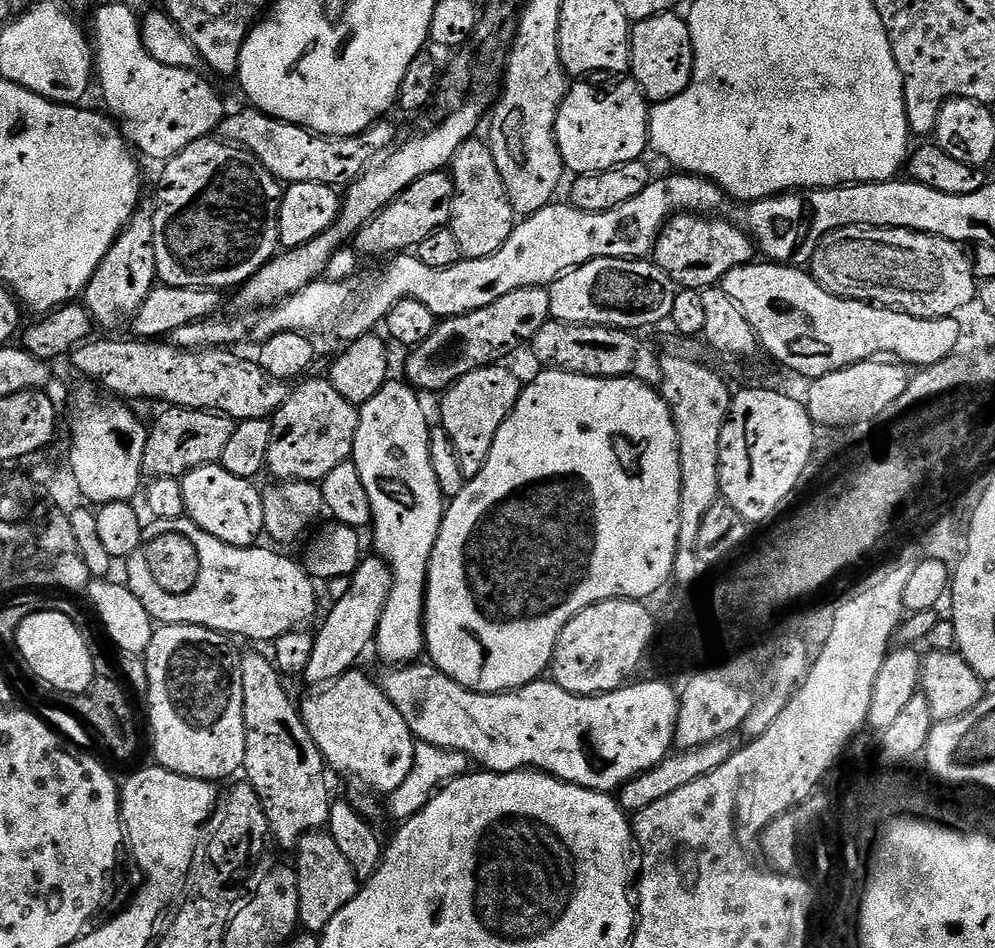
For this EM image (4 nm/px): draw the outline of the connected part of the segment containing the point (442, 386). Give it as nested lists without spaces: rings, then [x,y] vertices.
[[[547,287],[514,290],[514,294],[506,294],[506,298],[498,298],[498,302],[482,306],[482,310],[441,319],[434,334],[430,334],[426,342],[407,353],[408,361],[404,364],[407,383],[421,393],[443,393],[466,374],[495,365],[515,348],[523,344],[525,347],[549,319],[550,298]]]

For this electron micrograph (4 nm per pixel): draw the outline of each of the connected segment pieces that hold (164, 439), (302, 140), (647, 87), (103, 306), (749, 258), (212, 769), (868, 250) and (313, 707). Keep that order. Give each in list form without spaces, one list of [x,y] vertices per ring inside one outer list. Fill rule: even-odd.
[[[171,406],[165,407],[163,411],[164,413],[148,428],[143,471],[145,477],[182,478],[190,470],[220,461],[222,450],[226,450],[226,442],[230,442],[230,434],[234,434],[237,421],[220,412],[203,412]]]
[[[251,106],[245,109],[245,112],[236,112],[233,116],[232,113],[225,115],[218,129],[219,135],[227,143],[255,154],[269,174],[285,185],[318,182],[347,186],[363,176],[377,157],[387,153],[397,143],[396,132],[388,122],[373,124],[361,136],[318,136],[293,121],[275,120]]]
[[[675,11],[663,12],[654,18],[637,20],[630,28],[630,76],[652,104],[661,104],[682,94],[682,90],[686,90],[686,86],[692,81],[694,46],[687,19],[683,15],[676,15]]]
[[[137,211],[132,221],[117,236],[116,244],[110,246],[106,258],[82,293],[82,303],[99,327],[100,324],[104,328],[124,328],[127,324],[129,327],[135,321],[137,310],[146,302],[153,288],[157,287],[153,242],[151,211]]]
[[[677,214],[660,231],[654,249],[654,263],[672,279],[673,284],[680,288],[703,290],[719,285],[731,268],[753,263],[758,249],[752,237],[739,223],[731,224],[728,220],[716,219],[720,218],[713,218],[708,214]]]
[[[166,624],[157,627],[152,634],[152,641],[148,651],[143,653],[142,659],[146,672],[149,675],[149,690],[146,695],[148,701],[148,724],[152,727],[152,752],[156,755],[155,763],[161,768],[170,770],[174,774],[182,774],[199,780],[221,782],[227,776],[239,773],[244,766],[246,754],[246,726],[244,725],[244,703],[242,702],[242,659],[241,653],[236,653],[236,648],[231,639],[222,632],[215,632],[202,626],[190,626],[189,624]]]
[[[850,226],[849,228],[834,230],[822,237],[816,249],[813,250],[810,257],[810,275],[828,292],[833,292],[835,296],[845,296],[847,300],[862,300],[872,306],[883,306],[918,318],[926,318],[927,320],[941,320],[947,316],[955,317],[960,314],[956,312],[960,312],[963,308],[968,308],[971,304],[974,304],[978,296],[978,281],[972,269],[972,261],[969,253],[961,245],[955,244],[953,240],[922,234],[921,232],[911,232],[905,228],[859,228],[858,226]]]
[[[360,671],[348,672],[317,691],[317,696],[299,705],[300,715],[331,771],[333,768],[344,776],[354,776],[371,793],[391,794],[410,775],[417,739],[383,687]]]

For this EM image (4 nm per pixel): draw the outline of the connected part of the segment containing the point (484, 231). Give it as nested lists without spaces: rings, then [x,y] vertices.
[[[480,138],[467,140],[452,159],[450,172],[454,177],[450,227],[454,238],[458,238],[458,247],[462,250],[464,259],[477,260],[493,256],[502,250],[502,246],[506,246],[506,238],[510,238],[518,217],[508,201],[502,174],[498,174],[498,166],[494,163],[492,147]]]

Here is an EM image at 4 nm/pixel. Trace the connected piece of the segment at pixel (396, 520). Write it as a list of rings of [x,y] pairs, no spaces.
[[[389,379],[374,398],[359,405],[360,421],[352,447],[351,463],[362,478],[362,486],[366,486],[366,498],[370,498],[370,533],[376,539],[375,551],[392,569],[390,598],[386,598],[386,610],[382,610],[382,622],[378,622],[374,641],[374,652],[388,666],[407,666],[425,655],[424,593],[428,591],[428,563],[446,511],[446,498],[440,493],[438,478],[434,478],[434,466],[430,466],[430,423],[419,398],[407,383]]]

